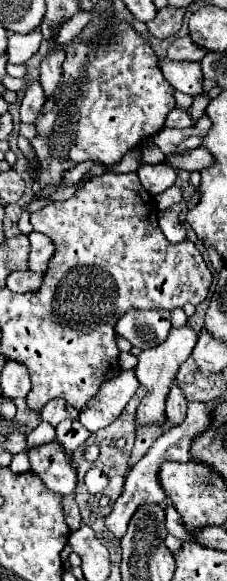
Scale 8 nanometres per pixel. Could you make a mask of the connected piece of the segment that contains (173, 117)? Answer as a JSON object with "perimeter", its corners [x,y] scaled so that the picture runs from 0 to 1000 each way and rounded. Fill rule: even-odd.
{"perimeter":[[[775,182],[740,196],[714,224],[740,222],[740,220],[806,222],[806,220],[841,219],[850,215],[855,215],[855,210],[833,203],[819,189]]]}

